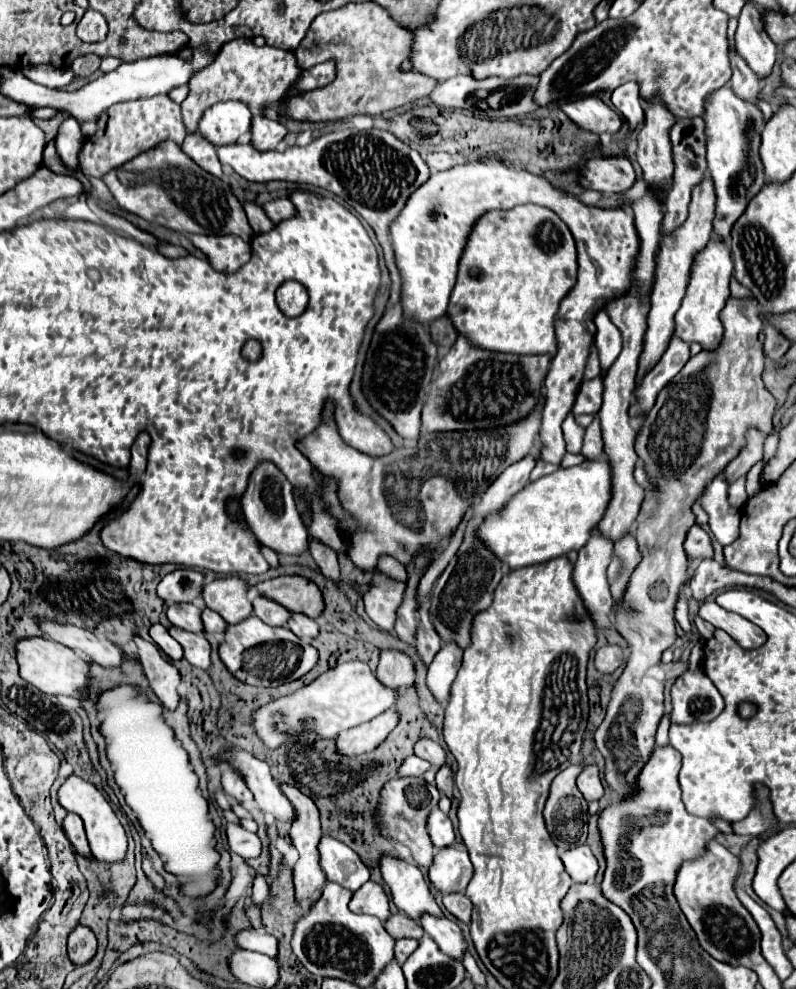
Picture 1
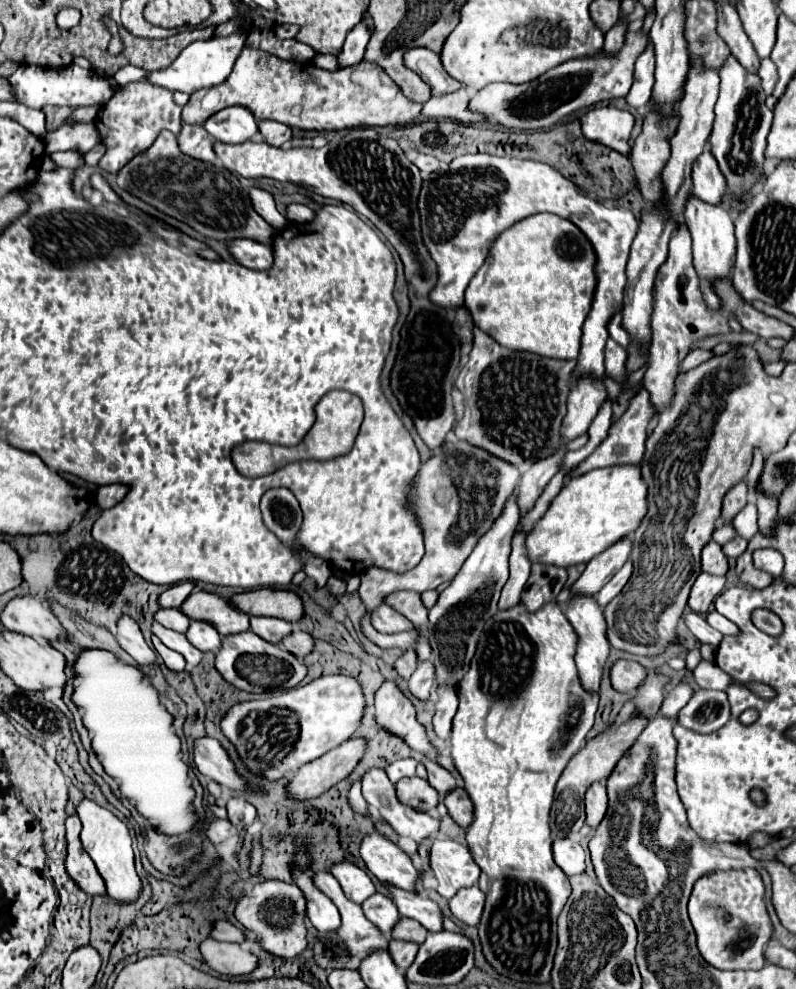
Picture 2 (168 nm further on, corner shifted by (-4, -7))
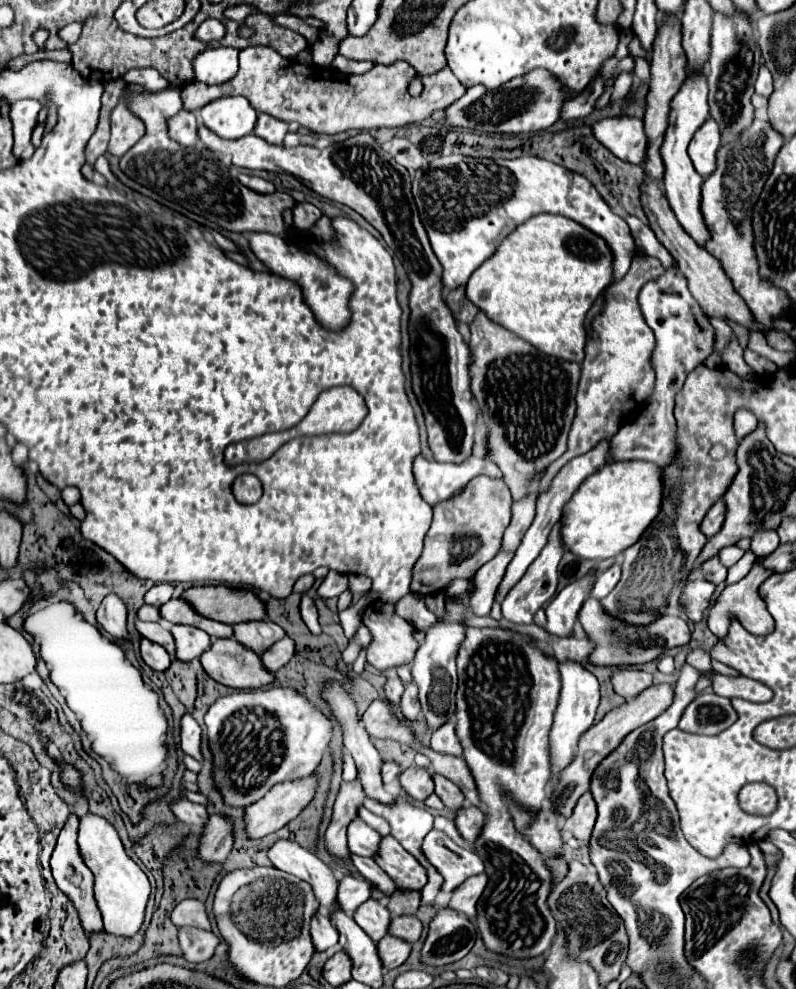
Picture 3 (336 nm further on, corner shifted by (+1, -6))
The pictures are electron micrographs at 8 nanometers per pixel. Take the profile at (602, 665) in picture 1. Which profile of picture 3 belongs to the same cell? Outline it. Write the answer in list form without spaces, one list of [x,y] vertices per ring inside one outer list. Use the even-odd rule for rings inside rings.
[[[620,668],[614,676],[612,676],[612,686],[614,692],[624,696],[624,698],[634,698],[638,696],[642,690],[646,690],[652,684],[652,674],[642,672],[642,670],[634,670],[634,668]]]

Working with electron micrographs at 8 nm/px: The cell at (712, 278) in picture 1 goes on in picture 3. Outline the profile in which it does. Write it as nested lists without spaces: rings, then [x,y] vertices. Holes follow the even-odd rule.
[[[690,76],[686,78],[686,82],[682,84],[682,88],[678,90],[678,96],[674,96],[672,100],[672,112],[670,112],[670,126],[668,132],[664,136],[664,144],[660,148],[662,152],[662,160],[666,166],[664,172],[664,188],[668,188],[668,202],[678,218],[678,222],[682,224],[682,228],[692,236],[692,240],[698,246],[706,246],[706,242],[710,240],[710,230],[706,226],[706,220],[702,216],[702,178],[694,172],[694,166],[690,164],[688,158],[688,142],[692,140],[694,132],[708,120],[708,102],[706,102],[706,78],[704,76],[694,76],[694,80],[690,80]]]

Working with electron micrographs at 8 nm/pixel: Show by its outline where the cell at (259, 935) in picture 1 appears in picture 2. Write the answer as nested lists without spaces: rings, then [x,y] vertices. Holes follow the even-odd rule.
[[[219,919],[213,923],[213,929],[211,929],[211,937],[217,939],[217,941],[231,941],[231,943],[241,943],[245,937],[243,937],[243,931],[239,931],[237,927],[233,927],[229,921],[225,919]]]

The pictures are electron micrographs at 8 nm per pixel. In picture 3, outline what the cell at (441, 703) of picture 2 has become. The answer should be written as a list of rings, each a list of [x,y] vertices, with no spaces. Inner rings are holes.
[[[446,722],[446,724],[438,726],[438,728],[434,728],[430,748],[434,748],[436,752],[462,756],[462,750],[460,750],[458,738],[456,738],[456,734],[454,734],[454,724],[452,724],[452,722]]]

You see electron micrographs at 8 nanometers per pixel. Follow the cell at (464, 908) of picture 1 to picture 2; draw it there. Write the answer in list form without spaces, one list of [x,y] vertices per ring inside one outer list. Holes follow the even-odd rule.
[[[477,885],[459,889],[459,893],[453,899],[449,899],[451,913],[465,925],[479,925],[483,903],[485,903],[485,893]]]

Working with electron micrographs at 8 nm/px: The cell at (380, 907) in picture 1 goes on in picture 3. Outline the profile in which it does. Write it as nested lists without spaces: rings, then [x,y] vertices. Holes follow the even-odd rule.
[[[370,898],[354,912],[354,922],[374,940],[382,940],[388,932],[390,924],[390,910],[382,900]]]

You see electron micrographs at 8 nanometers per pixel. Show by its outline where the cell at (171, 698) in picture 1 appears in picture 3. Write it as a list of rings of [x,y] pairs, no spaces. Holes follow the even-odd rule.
[[[106,596],[98,608],[98,624],[112,638],[128,638],[126,630],[126,606],[118,596]]]

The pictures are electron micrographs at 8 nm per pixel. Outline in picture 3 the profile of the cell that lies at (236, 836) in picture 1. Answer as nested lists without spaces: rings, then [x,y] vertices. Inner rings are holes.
[[[176,800],[172,804],[172,812],[176,814],[178,820],[186,822],[186,824],[194,824],[194,826],[200,826],[204,828],[206,822],[208,822],[208,812],[204,806],[200,804],[192,804],[190,800]]]

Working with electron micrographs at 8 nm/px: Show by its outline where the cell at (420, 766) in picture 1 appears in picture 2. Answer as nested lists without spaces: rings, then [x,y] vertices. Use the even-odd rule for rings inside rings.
[[[399,759],[399,761],[393,761],[391,765],[387,765],[385,773],[387,773],[391,783],[397,783],[403,777],[415,775],[415,767],[417,767],[415,759]]]

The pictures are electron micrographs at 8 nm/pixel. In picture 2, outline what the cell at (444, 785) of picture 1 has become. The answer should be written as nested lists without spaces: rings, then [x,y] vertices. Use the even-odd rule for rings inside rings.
[[[455,789],[445,797],[445,805],[449,809],[449,815],[453,817],[453,821],[457,825],[461,825],[463,829],[467,829],[473,821],[473,801],[469,799],[465,789]]]

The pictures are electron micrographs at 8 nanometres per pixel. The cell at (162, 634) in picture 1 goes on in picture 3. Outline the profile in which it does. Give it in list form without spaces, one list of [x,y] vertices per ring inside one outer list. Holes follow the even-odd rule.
[[[146,638],[140,640],[140,652],[142,652],[144,662],[156,672],[166,672],[170,668],[170,664],[172,664],[168,652],[162,646],[158,646],[158,644],[154,644],[154,642],[146,640]]]

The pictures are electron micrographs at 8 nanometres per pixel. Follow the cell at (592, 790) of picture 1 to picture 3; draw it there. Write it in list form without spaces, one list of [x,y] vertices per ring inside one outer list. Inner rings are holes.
[[[586,792],[578,800],[578,804],[574,808],[574,814],[570,816],[570,820],[566,820],[564,828],[568,828],[582,844],[588,844],[594,822],[596,822],[596,802],[592,798],[592,792]]]

